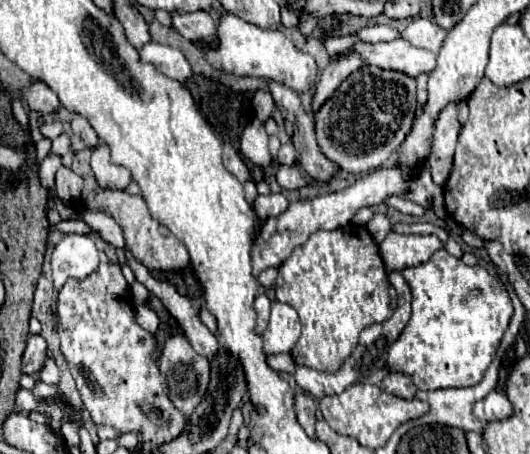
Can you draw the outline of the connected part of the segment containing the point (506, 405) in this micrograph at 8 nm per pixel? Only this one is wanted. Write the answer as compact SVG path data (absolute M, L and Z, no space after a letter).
M492 391L490 395L484 397L484 413L486 413L486 421L506 419L508 415L512 415L512 405L504 393Z

